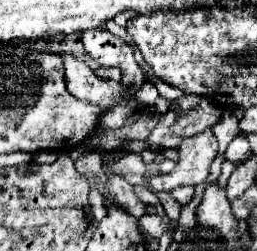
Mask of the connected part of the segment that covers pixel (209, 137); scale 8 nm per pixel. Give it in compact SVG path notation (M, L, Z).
M206 129L194 137L184 139L178 147L176 167L160 177L152 179L154 191L172 191L180 185L198 185L210 173L210 163L218 155L218 141L212 129Z

